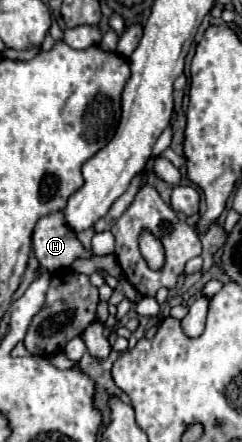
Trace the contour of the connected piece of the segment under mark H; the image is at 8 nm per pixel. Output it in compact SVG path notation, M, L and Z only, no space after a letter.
M63 212L47 214L35 224L31 246L39 264L45 266L51 274L69 268L75 258L87 256L75 232L65 226Z

